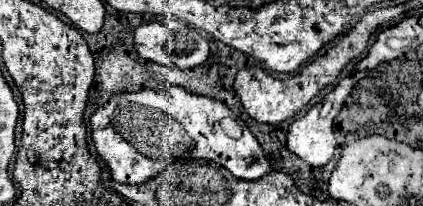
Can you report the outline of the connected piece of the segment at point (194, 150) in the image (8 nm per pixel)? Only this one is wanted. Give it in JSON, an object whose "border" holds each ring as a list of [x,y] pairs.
{"border":[[[170,87],[168,93],[158,93],[152,89],[142,89],[138,93],[116,93],[106,107],[98,109],[92,115],[90,123],[92,123],[92,139],[96,145],[96,151],[108,163],[112,171],[112,179],[118,183],[128,183],[128,185],[146,183],[148,179],[154,179],[166,167],[168,161],[188,159],[188,157],[214,161],[224,169],[228,169],[238,179],[246,179],[246,181],[260,179],[270,171],[270,163],[264,157],[260,143],[254,139],[254,135],[246,125],[240,139],[230,139],[220,127],[220,121],[224,117],[234,117],[234,113],[226,107],[226,103],[190,93],[182,87]]]}

